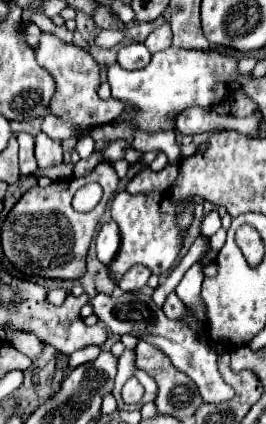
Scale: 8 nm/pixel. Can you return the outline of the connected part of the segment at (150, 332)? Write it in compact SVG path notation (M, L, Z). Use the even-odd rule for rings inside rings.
M136 291L136 293L122 293L122 295L102 295L98 293L94 299L90 299L90 305L94 309L94 315L98 315L100 321L108 325L108 329L116 335L136 335L152 345L156 345L160 351L164 351L170 361L176 365L176 369L184 371L188 377L194 379L194 383L200 389L200 395L204 403L222 403L230 401L234 391L230 385L226 385L216 369L216 347L212 341L196 341L194 333L180 321L168 319L152 301L150 293Z

